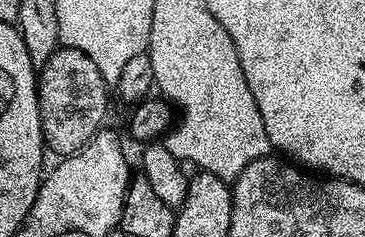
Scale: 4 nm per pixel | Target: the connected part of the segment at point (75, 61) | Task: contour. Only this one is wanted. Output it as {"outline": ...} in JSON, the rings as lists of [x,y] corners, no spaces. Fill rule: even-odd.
{"outline":[[[59,47],[38,72],[38,91],[40,93],[40,121],[44,143],[49,153],[57,152],[57,157],[72,156],[81,152],[105,127],[104,115],[108,112],[108,90],[110,84],[104,80],[98,67],[78,49]]]}

